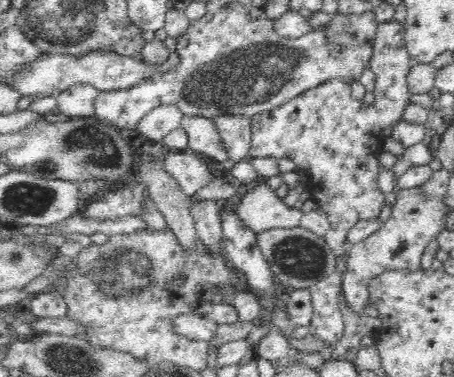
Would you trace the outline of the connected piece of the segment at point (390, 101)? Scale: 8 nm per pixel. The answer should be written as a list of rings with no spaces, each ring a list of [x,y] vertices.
[[[394,19],[388,23],[380,23],[377,26],[377,32],[374,40],[372,56],[369,67],[375,75],[374,102],[372,104],[363,103],[360,100],[354,100],[351,96],[349,82],[343,78],[330,78],[324,84],[310,88],[302,92],[300,96],[292,98],[286,104],[274,108],[273,111],[264,112],[261,115],[254,116],[251,121],[251,145],[249,154],[252,158],[287,158],[291,160],[297,168],[301,168],[308,180],[305,182],[310,198],[322,207],[330,219],[330,230],[325,234],[328,245],[336,254],[336,270],[325,276],[320,282],[309,286],[312,295],[313,315],[310,321],[310,335],[322,340],[325,346],[335,346],[342,339],[345,332],[343,314],[339,309],[338,293],[342,276],[346,268],[346,256],[348,251],[343,250],[346,242],[346,234],[358,222],[358,219],[376,218],[383,209],[384,197],[382,190],[378,187],[379,175],[381,172],[378,155],[382,151],[382,142],[384,136],[382,130],[385,127],[392,126],[401,120],[404,114],[404,108],[410,104],[411,93],[408,86],[408,74],[414,63],[410,60],[410,55],[404,45],[404,25],[396,22]]]

